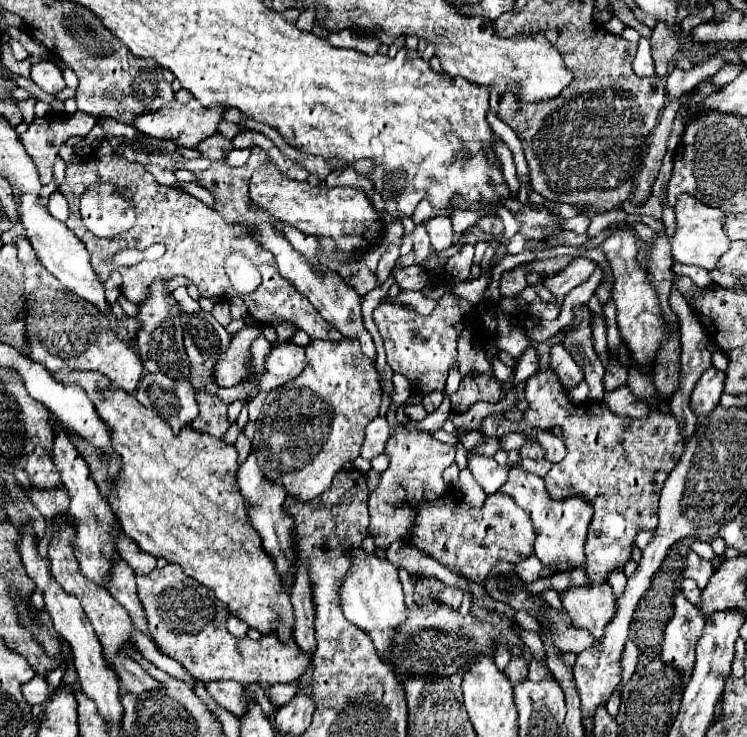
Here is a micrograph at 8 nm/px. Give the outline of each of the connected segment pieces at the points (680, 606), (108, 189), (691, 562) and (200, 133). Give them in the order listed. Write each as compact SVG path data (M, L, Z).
M682 591L674 595L674 617L666 625L664 645L662 645L662 661L676 667L684 683L688 683L692 667L694 667L694 647L704 631L704 617L696 605L686 601Z
M114 183L90 185L80 197L84 227L96 237L112 239L126 233L136 223L136 209Z
M690 551L686 555L686 567L682 569L682 577L694 579L698 583L698 587L704 589L706 583L708 583L708 579L712 577L712 573L714 573L714 569L712 569L710 561L698 557L694 551Z
M192 99L186 105L168 103L162 109L158 109L156 113L144 113L144 115L140 115L134 121L134 127L138 131L150 135L150 137L156 137L156 139L172 139L180 147L194 149L198 143L202 143L204 139L208 139L208 137L212 137L212 135L218 133L218 123L224 119L224 113L226 113L226 107L222 107L222 105L220 107L214 107L214 109L208 109L208 107L198 105L196 99Z

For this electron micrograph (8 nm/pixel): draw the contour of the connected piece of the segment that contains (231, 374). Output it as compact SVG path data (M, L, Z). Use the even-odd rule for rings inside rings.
M250 325L232 337L230 347L220 355L216 369L214 369L214 377L218 385L232 387L248 377L252 369L250 345L260 335L262 335L262 329L258 325Z

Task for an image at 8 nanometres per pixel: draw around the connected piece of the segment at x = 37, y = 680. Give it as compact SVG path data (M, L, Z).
M34 675L24 687L22 687L22 693L26 697L26 701L30 705L38 705L38 703L46 703L52 693L50 693L50 687L46 683L46 679L42 675Z

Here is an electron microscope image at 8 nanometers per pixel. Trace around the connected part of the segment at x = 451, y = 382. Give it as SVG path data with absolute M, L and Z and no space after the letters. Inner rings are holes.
M453 367L449 371L448 379L446 381L446 386L445 386L445 393L448 396L451 396L453 393L455 393L458 390L461 380L462 380L462 375L459 369Z

